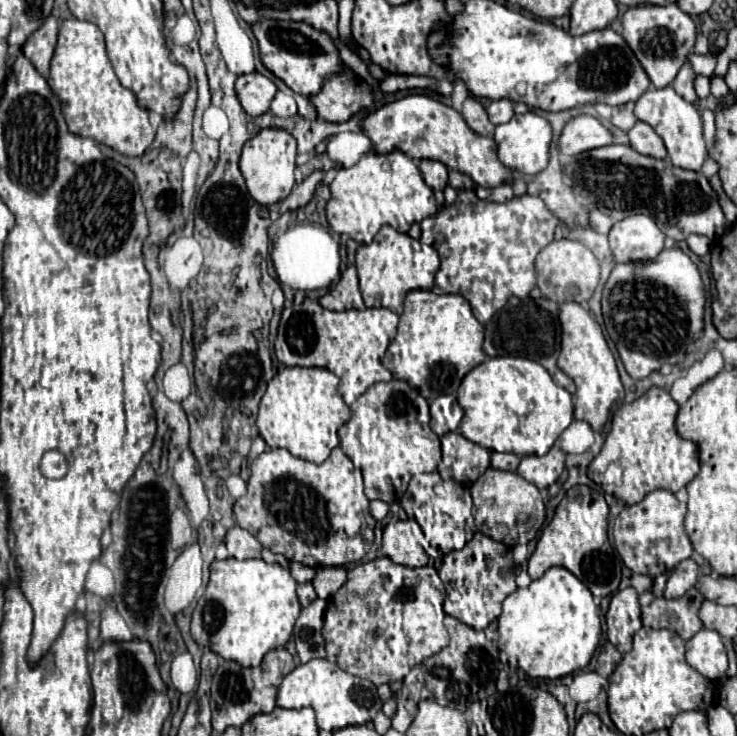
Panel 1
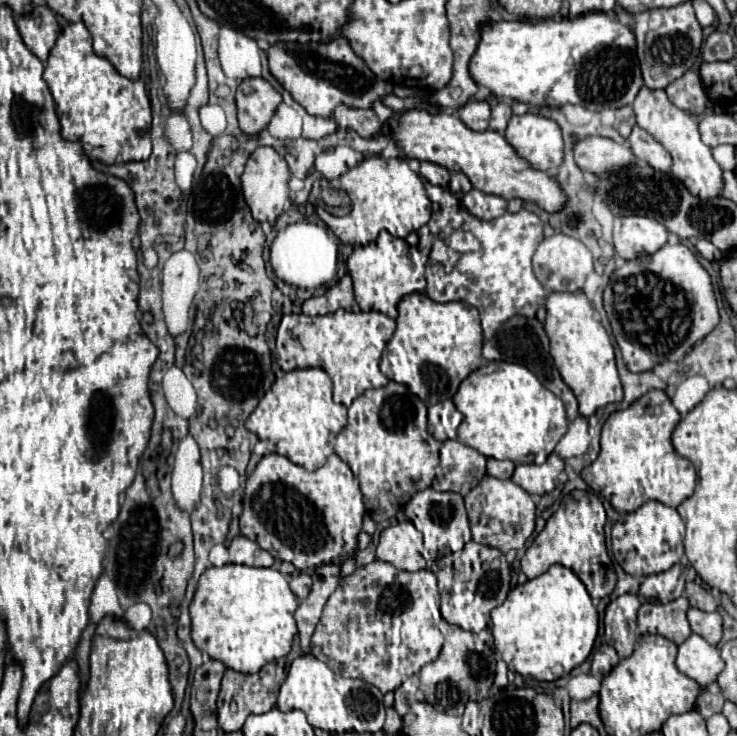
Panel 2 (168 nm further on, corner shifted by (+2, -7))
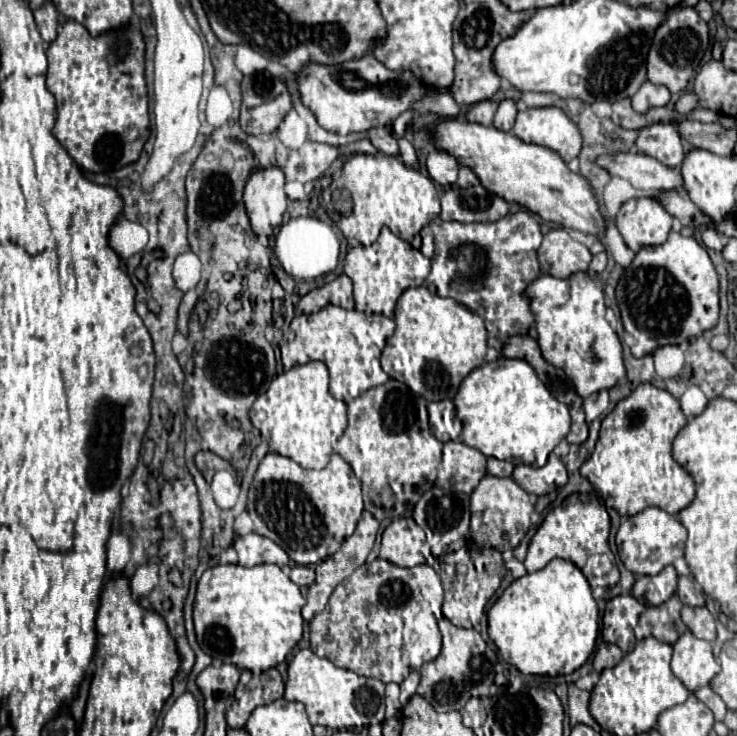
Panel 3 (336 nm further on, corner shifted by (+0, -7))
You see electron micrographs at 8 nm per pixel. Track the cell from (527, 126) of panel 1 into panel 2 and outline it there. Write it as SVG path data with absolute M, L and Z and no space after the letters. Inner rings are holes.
M529 112L523 116L511 116L505 138L515 148L517 156L527 160L535 170L553 172L563 160L561 130L549 118Z

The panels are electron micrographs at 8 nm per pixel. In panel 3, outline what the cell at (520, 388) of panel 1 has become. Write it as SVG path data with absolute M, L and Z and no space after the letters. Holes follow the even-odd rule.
M499 358L493 362L485 362L475 368L459 386L455 396L455 412L463 424L461 442L477 448L485 456L495 456L499 460L511 460L513 464L529 464L529 466L545 466L551 450L567 436L569 432L569 408L557 402L545 384L537 378L535 370L525 360Z

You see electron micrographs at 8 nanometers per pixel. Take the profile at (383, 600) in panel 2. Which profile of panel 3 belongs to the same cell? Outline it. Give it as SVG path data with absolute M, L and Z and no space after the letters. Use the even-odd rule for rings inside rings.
M377 558L357 568L335 588L325 610L311 620L311 650L317 656L331 660L335 666L351 670L359 676L377 678L385 684L401 684L413 670L419 670L423 662L435 660L435 656L439 656L441 650L441 632L437 618L439 612L442 614L444 589L433 568L431 574L419 576L419 572L427 570L427 566L399 568L383 558Z

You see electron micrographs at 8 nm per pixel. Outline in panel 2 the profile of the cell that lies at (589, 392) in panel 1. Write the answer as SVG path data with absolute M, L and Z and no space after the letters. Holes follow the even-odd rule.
M553 292L545 306L545 330L551 340L551 356L563 382L577 396L579 414L583 418L591 418L599 408L611 402L621 402L623 388L615 366L615 352L605 328L593 318L593 308L587 296L583 292Z

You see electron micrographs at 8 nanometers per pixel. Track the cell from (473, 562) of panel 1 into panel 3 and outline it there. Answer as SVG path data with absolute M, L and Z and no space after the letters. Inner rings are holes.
M469 544L459 552L451 552L443 556L439 562L441 562L441 582L445 588L443 616L447 616L447 620L453 622L455 626L473 628L485 614L485 606L489 598L497 592L507 572L501 554L495 548L481 548L481 546Z

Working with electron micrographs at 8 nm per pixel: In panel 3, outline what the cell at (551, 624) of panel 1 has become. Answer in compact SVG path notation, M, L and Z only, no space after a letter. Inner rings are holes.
M555 558L545 568L513 580L489 608L487 618L489 618L489 638L495 642L501 658L523 674L559 676L575 672L591 656L599 634L599 608L591 594L589 582L575 564L563 558Z

